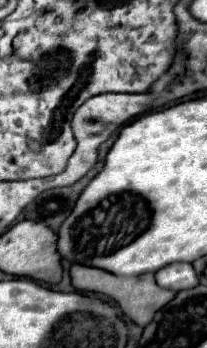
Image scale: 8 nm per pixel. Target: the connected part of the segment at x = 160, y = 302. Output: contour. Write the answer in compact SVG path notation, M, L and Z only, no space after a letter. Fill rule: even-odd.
M74 264L70 268L70 280L72 280L72 286L76 290L96 292L96 294L104 294L104 296L112 298L122 308L122 312L138 326L146 326L148 320L152 320L154 312L160 310L164 304L168 304L168 300L172 300L172 296L174 296L174 292L164 290L154 282L154 274L144 274L142 280L138 276L120 278L120 276L112 276L110 272L104 272L104 270L98 270L98 268L88 268L88 266Z

